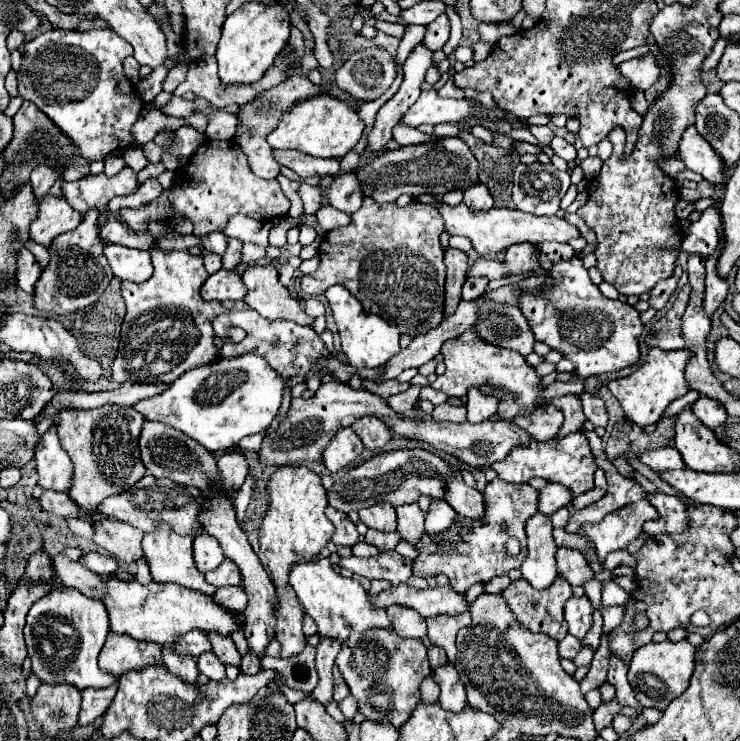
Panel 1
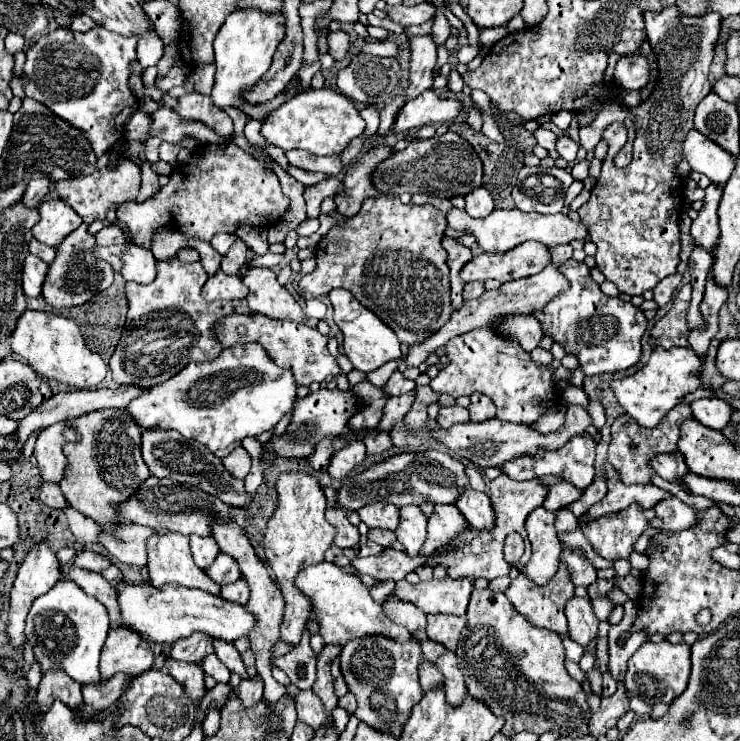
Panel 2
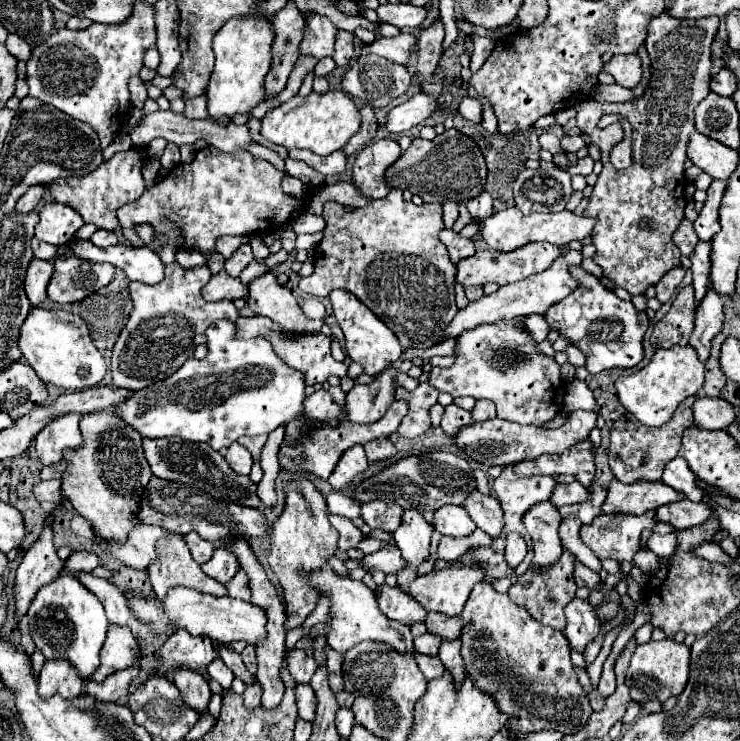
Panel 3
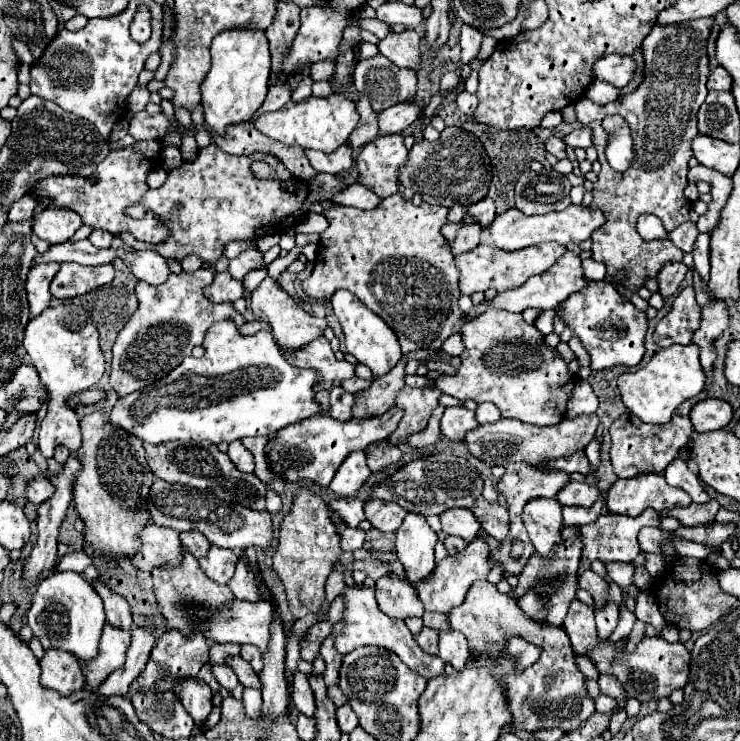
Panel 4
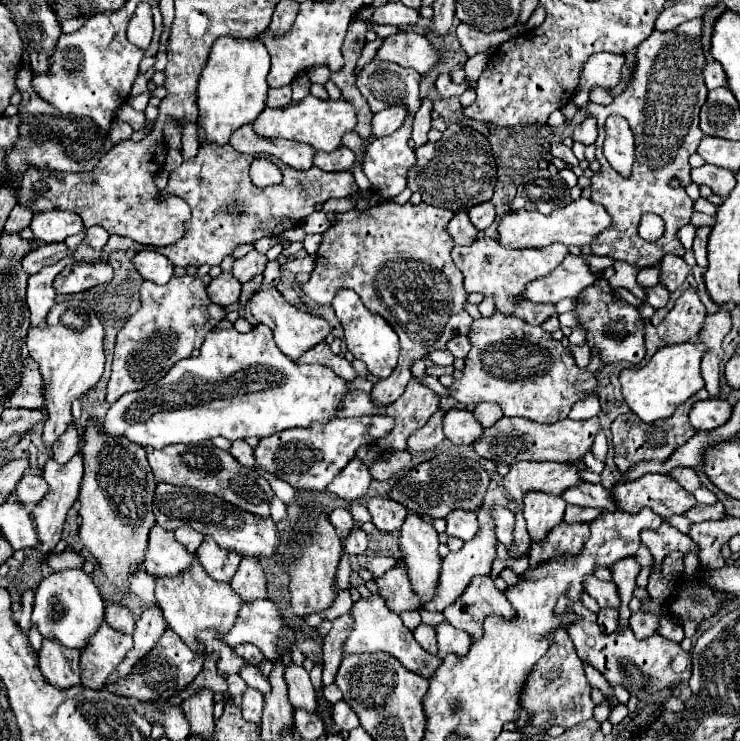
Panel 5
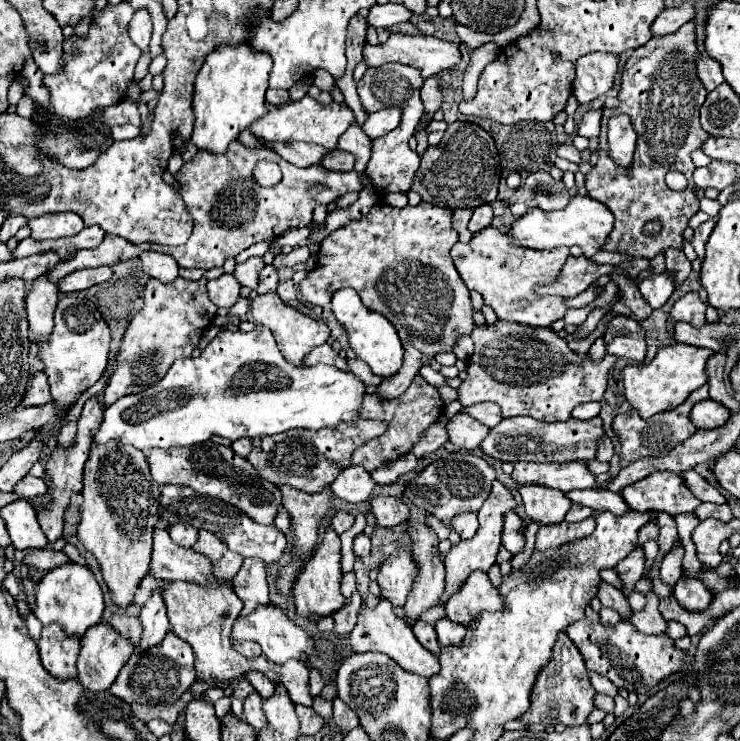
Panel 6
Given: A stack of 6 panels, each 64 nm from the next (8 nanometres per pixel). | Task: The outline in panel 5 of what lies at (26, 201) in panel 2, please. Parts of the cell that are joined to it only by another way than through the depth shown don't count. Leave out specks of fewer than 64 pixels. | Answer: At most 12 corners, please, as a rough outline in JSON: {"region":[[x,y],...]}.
{"region":[[16,204],[4,226],[16,232],[30,226],[32,210]]}

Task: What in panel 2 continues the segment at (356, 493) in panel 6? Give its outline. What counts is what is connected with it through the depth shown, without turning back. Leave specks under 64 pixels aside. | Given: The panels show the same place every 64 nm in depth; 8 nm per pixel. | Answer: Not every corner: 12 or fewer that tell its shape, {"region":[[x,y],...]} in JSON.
{"region":[[352,440],[332,456],[334,482],[348,476],[366,456],[362,440]]}

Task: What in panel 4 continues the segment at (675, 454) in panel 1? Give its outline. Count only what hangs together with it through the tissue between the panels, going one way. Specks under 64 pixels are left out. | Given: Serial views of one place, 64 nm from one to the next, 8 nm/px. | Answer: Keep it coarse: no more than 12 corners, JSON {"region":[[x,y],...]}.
{"region":[[680,458],[664,470],[670,486],[682,488],[696,504],[710,500],[698,476]]}

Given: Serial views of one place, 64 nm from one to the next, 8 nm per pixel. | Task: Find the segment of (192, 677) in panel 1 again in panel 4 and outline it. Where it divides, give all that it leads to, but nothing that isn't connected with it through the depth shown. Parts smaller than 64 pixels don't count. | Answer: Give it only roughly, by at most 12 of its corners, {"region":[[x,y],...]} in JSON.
{"region":[[182,680],[180,702],[202,724],[212,710],[210,686]]}

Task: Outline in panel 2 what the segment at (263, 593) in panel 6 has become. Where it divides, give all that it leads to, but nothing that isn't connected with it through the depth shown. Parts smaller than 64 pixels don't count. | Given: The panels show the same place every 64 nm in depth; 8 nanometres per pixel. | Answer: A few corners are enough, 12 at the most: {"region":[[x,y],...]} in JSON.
{"region":[[244,580],[222,586],[220,596],[246,604],[250,590]]}

